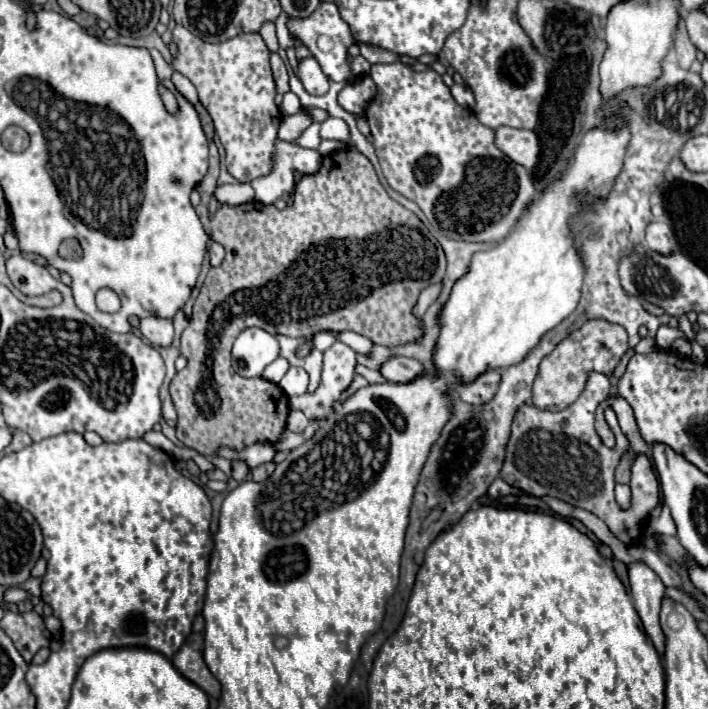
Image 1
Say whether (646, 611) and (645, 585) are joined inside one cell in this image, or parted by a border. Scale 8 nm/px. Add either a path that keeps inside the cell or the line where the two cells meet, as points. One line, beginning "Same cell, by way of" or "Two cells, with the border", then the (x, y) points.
Same cell, by way of (642, 597)

